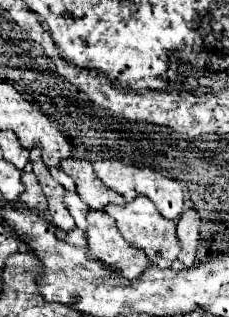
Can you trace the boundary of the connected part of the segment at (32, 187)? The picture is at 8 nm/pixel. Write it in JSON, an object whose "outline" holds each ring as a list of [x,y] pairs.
{"outline":[[[23,172],[21,176],[23,184],[25,184],[25,192],[19,196],[19,204],[29,208],[29,210],[35,210],[35,212],[45,212],[47,210],[47,200],[45,200],[45,194],[35,178],[33,172]]]}

